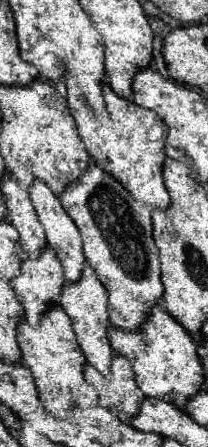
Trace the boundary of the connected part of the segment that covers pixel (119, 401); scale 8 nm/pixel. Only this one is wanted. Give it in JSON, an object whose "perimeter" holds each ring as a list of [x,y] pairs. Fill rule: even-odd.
{"perimeter":[[[115,353],[111,363],[113,377],[103,377],[93,365],[85,365],[83,375],[119,417],[127,417],[129,422],[139,413],[141,395],[137,395],[137,383],[127,357]]]}

